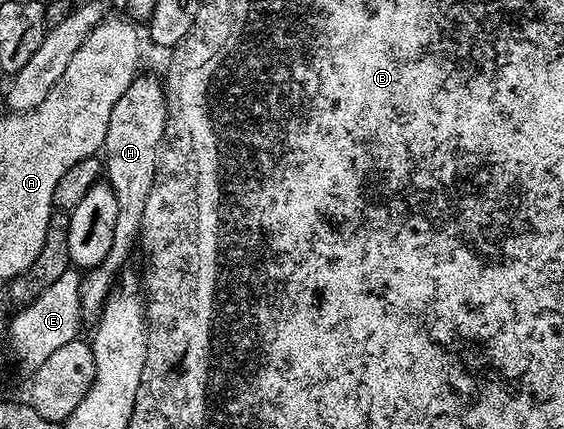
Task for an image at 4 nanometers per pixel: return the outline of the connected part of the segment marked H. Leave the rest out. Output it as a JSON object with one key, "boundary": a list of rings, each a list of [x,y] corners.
{"boundary":[[[139,74],[130,87],[122,93],[110,115],[110,127],[104,140],[102,161],[104,175],[118,199],[118,218],[114,225],[114,238],[110,252],[103,263],[87,270],[81,276],[81,296],[88,297],[88,307],[99,312],[113,292],[116,278],[125,268],[124,263],[130,249],[139,242],[142,216],[145,214],[146,199],[153,186],[159,161],[160,146],[163,144],[165,124],[168,122],[167,90],[163,82],[152,75]]]}

